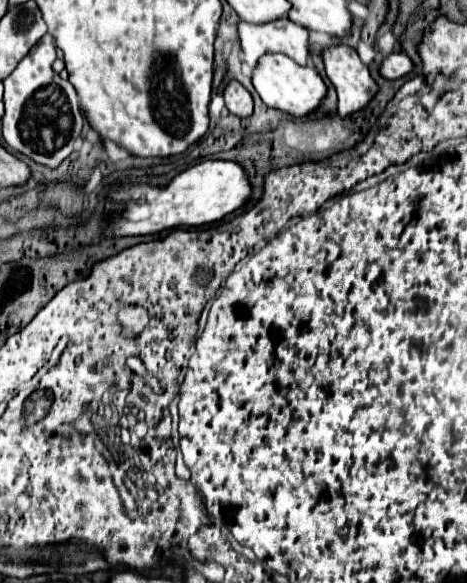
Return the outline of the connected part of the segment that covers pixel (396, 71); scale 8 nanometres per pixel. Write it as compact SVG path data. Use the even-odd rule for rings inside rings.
M393 52L379 64L379 74L387 80L397 80L411 72L411 60L403 52Z

